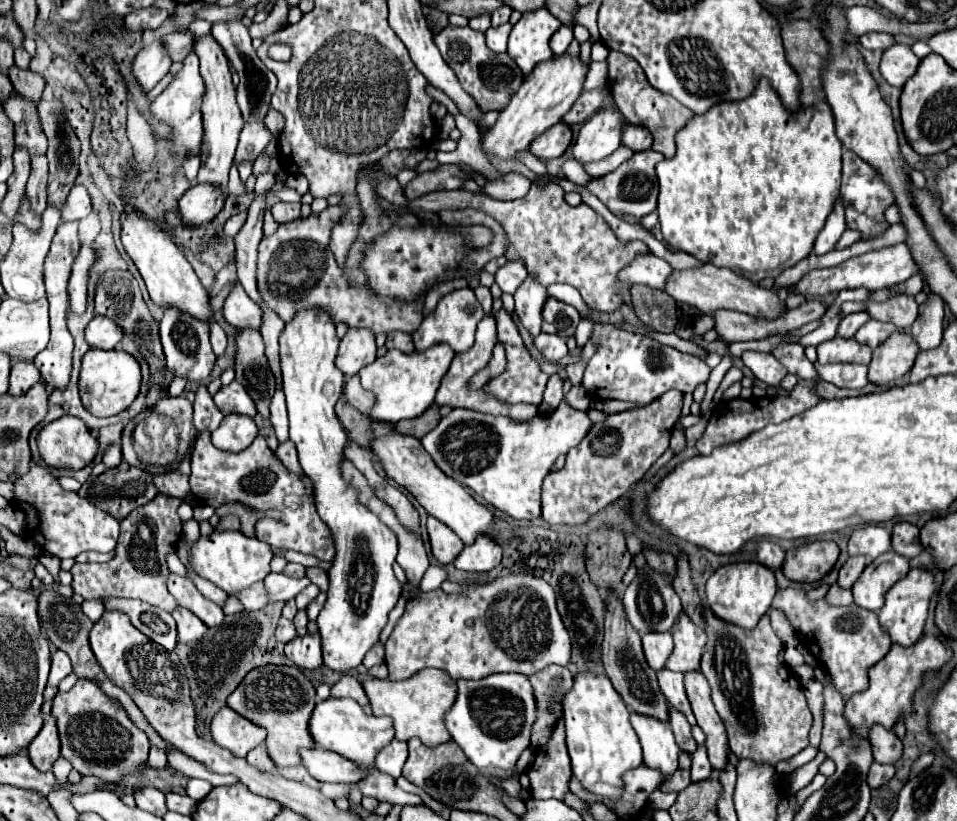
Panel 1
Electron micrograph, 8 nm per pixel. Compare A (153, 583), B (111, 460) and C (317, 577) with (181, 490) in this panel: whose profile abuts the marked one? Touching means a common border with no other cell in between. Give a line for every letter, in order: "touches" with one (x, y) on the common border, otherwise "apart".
A: touches (170, 495)
B: apart
C: apart

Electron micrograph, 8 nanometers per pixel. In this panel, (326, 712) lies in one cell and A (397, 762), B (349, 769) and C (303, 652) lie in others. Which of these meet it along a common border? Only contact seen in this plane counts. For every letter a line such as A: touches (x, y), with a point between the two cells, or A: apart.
A: touches (381, 750)
B: touches (343, 757)
C: apart

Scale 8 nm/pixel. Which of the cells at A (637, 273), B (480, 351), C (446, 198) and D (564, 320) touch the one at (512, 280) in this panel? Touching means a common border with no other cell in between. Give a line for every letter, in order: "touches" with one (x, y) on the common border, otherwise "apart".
A: apart
B: apart
C: touches (523, 261)
D: apart

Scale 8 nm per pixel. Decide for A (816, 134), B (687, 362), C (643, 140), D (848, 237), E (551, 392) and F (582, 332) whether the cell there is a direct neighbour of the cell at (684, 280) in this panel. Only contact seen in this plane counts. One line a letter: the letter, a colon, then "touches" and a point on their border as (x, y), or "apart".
A: touches (732, 270)
B: apart
C: apart
D: apart
E: apart
F: apart

